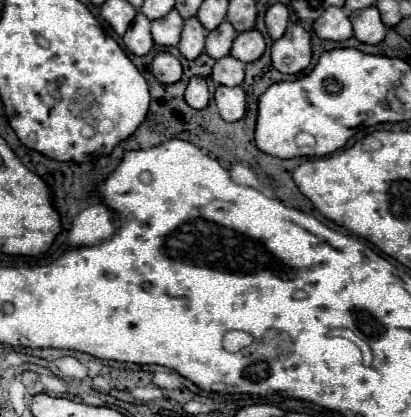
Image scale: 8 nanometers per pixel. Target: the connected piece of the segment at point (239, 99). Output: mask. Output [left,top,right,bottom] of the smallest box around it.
[215,87,245,121]

